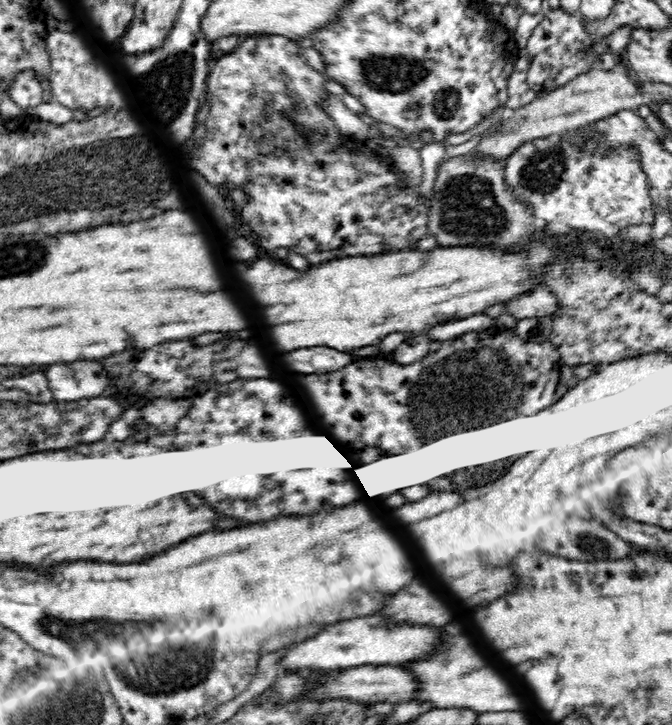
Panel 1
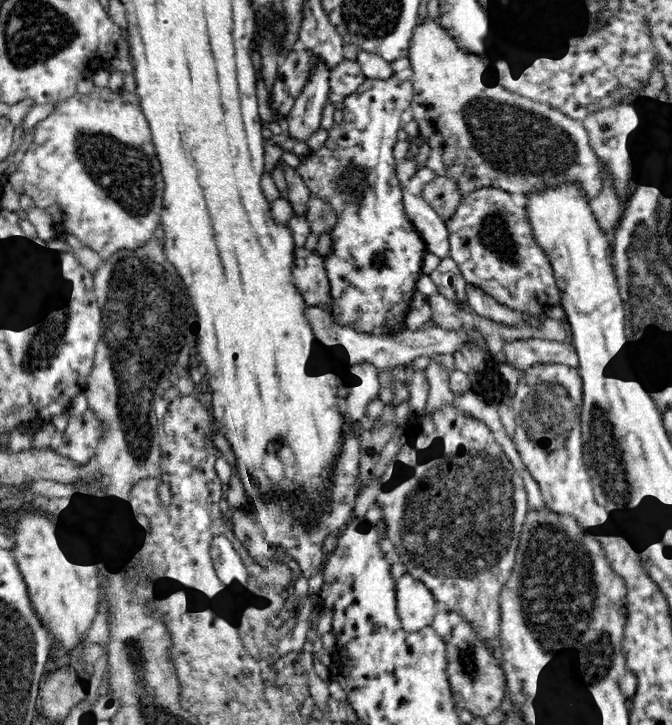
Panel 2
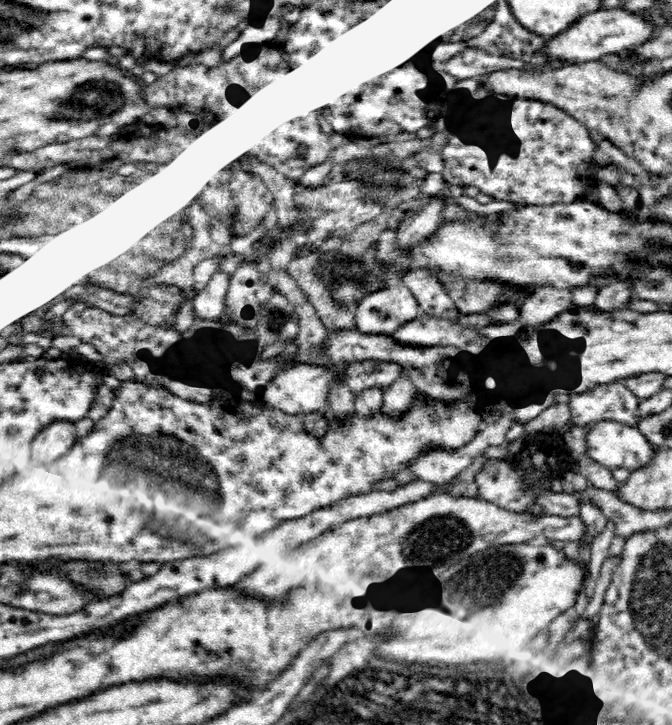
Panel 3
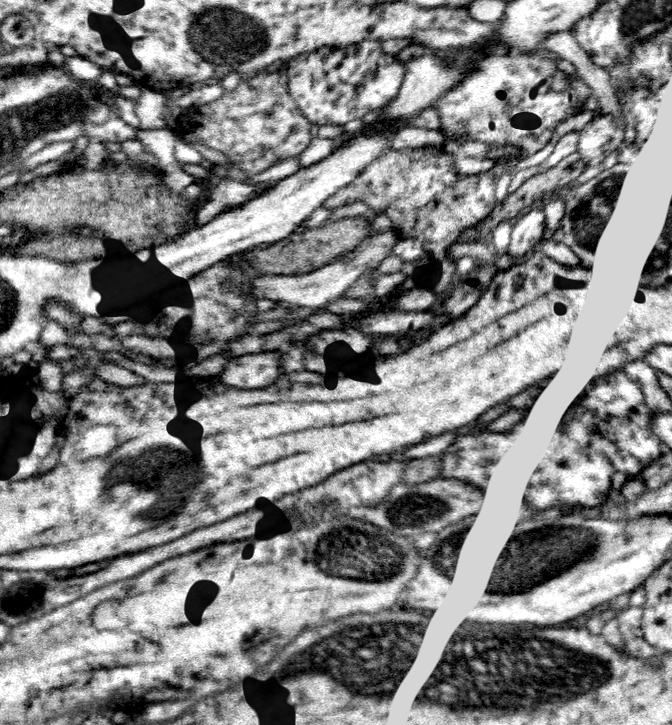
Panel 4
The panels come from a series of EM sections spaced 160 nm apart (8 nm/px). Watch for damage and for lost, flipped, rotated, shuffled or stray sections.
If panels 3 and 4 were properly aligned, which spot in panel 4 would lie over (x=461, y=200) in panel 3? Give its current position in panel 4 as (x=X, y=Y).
(x=449, y=168)

